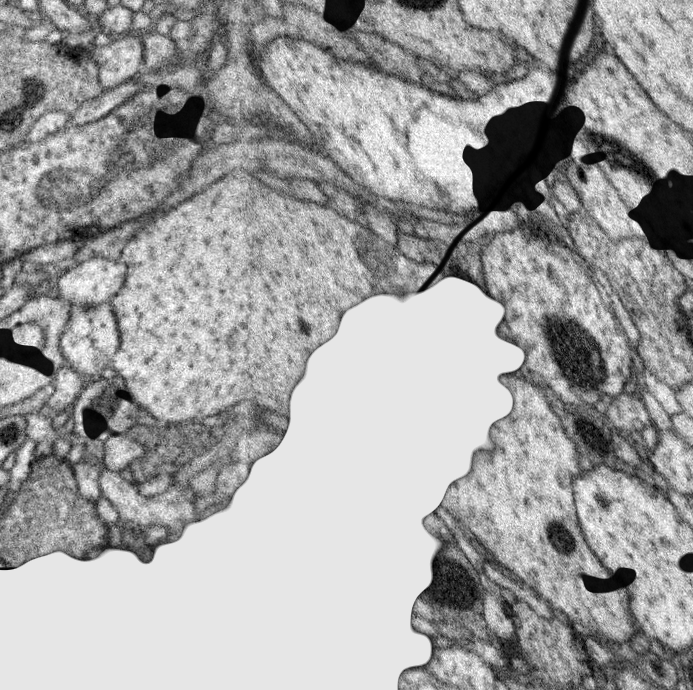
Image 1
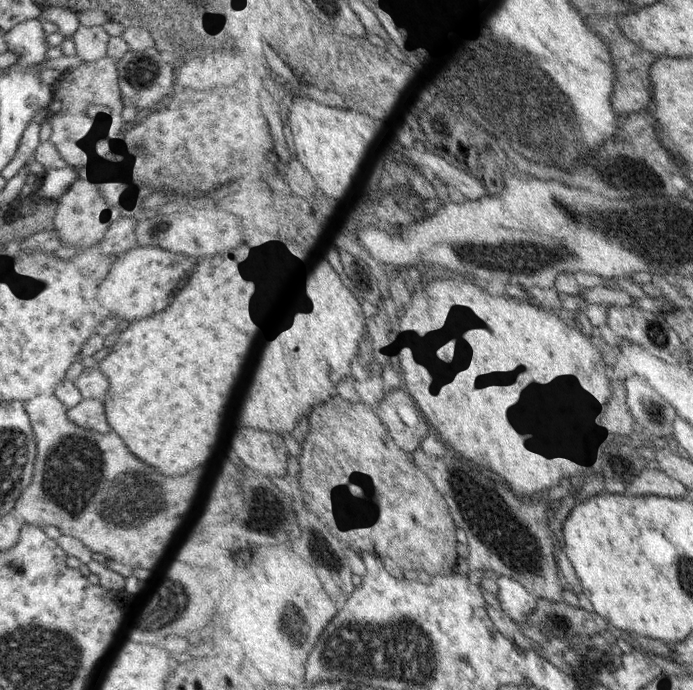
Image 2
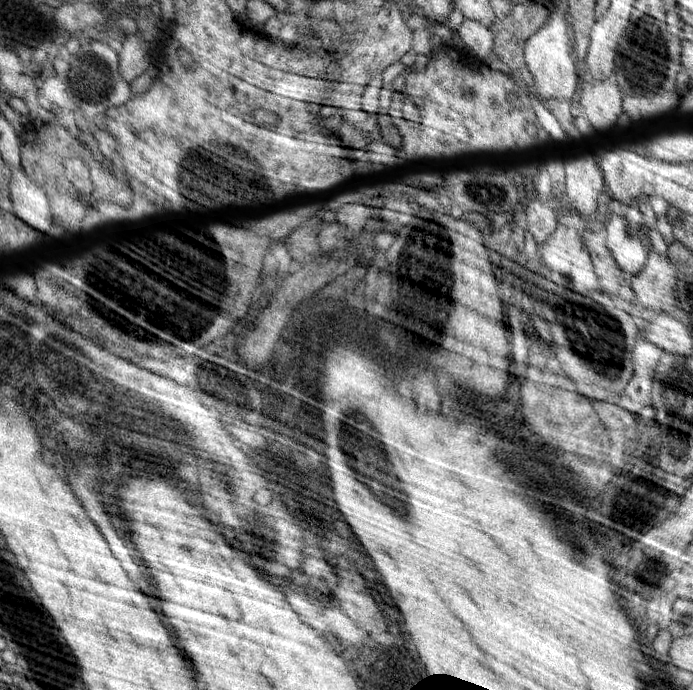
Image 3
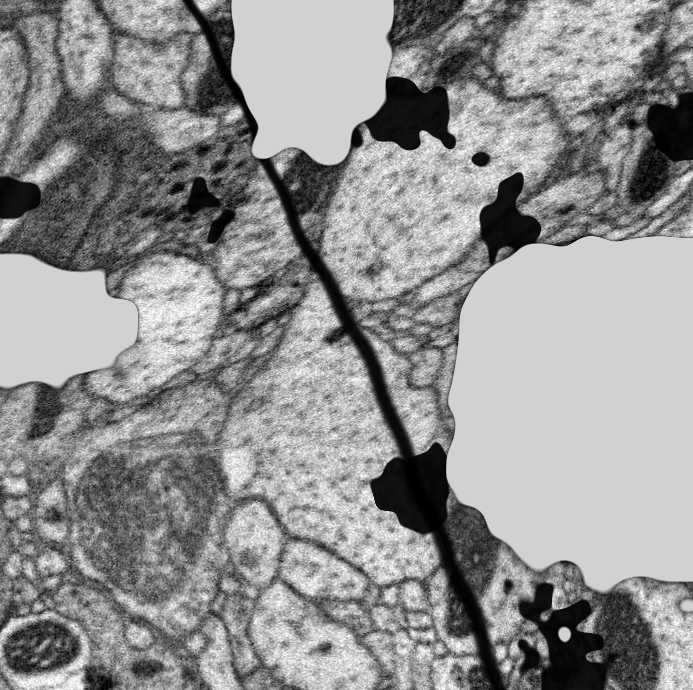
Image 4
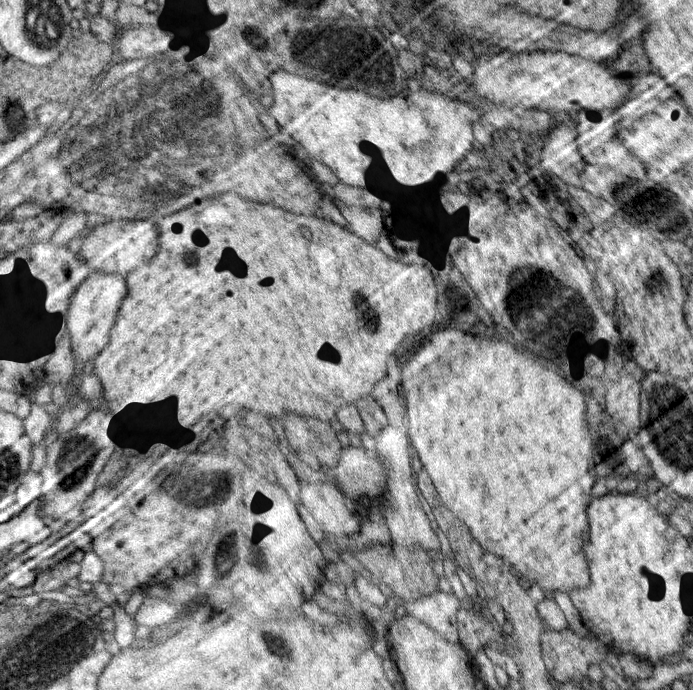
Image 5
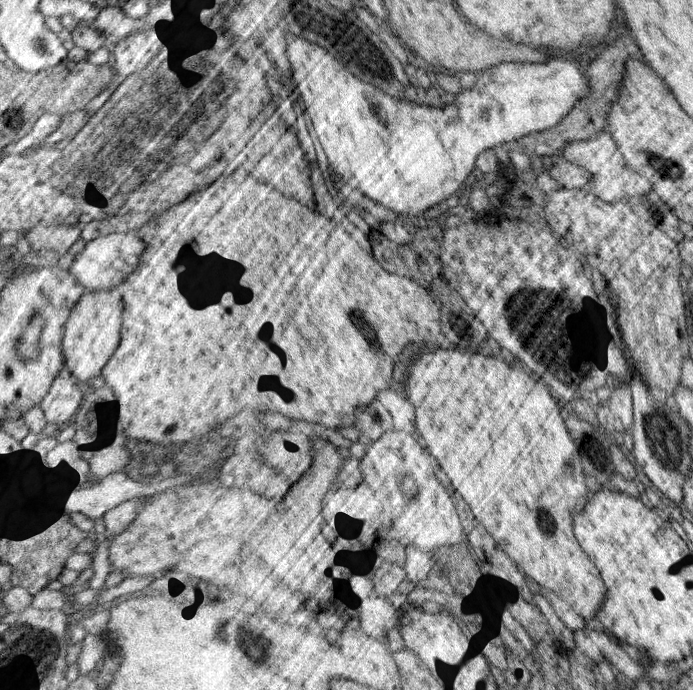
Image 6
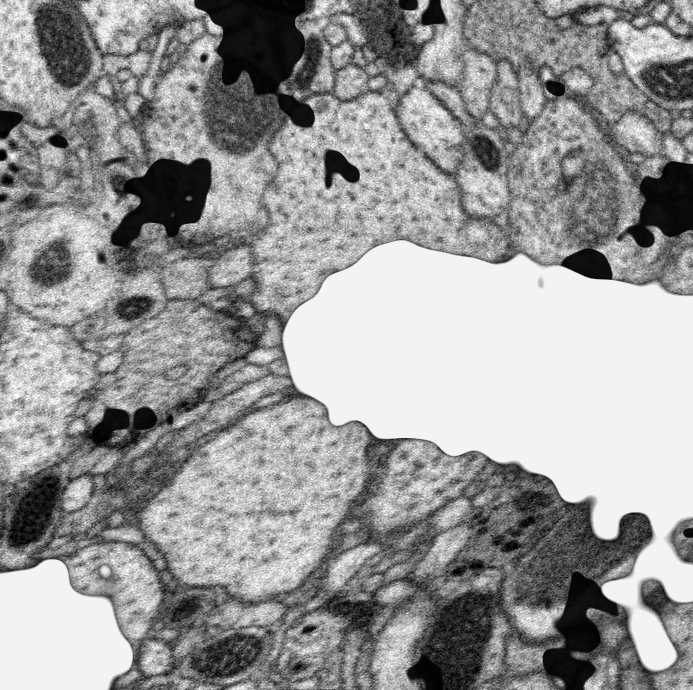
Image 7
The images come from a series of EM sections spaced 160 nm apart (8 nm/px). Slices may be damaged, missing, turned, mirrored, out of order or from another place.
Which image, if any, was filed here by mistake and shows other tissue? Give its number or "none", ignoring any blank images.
3

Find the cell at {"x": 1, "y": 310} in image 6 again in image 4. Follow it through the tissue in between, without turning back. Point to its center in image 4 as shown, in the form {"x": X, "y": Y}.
{"x": 308, "y": 652}

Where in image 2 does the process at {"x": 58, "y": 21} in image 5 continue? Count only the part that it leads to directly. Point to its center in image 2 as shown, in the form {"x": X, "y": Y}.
{"x": 19, "y": 93}

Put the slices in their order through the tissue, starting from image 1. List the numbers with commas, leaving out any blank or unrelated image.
1, 6, 5, 4, 7, 2

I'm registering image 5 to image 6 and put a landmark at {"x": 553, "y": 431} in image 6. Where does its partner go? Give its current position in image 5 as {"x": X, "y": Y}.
{"x": 559, "y": 431}

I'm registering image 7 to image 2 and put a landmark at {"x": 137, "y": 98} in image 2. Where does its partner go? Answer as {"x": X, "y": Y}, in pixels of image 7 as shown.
{"x": 627, "y": 159}

